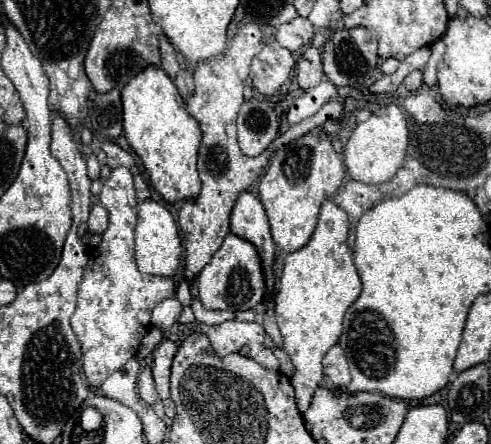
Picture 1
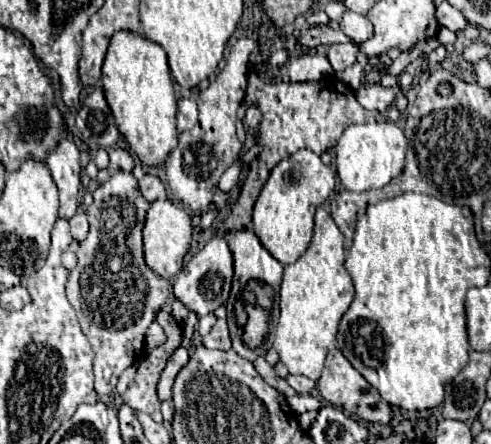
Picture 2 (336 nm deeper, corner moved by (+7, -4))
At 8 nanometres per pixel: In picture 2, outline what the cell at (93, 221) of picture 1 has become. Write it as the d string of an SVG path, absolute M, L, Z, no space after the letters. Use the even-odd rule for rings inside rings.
M79 210L79 212L69 220L69 226L71 226L71 236L73 236L73 240L77 240L77 242L85 240L87 230L89 230L89 224L87 224L87 216L85 216L83 210Z

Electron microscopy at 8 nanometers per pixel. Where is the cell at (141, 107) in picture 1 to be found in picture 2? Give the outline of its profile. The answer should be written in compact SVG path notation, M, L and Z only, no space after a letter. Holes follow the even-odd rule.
M119 30L111 36L103 62L103 90L119 132L143 164L159 166L177 146L177 100L165 50L139 32Z

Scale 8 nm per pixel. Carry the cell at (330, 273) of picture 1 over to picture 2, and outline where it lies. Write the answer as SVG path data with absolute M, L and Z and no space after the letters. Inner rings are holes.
M319 206L315 212L315 234L309 248L295 264L285 266L283 272L279 300L281 316L277 322L273 346L289 374L303 374L311 380L319 380L321 376L327 350L331 350L335 344L341 316L347 312L355 292L343 262L343 234L329 212Z

